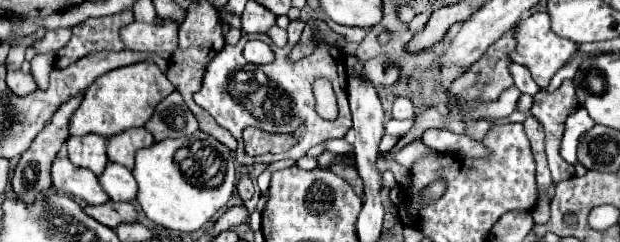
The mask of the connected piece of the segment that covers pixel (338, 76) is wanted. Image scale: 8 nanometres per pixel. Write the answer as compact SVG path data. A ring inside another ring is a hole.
M293 20L287 28L289 32L289 42L285 48L277 48L273 44L273 40L267 34L243 34L243 38L239 40L237 46L225 46L207 66L207 72L203 76L203 88L195 94L195 102L205 108L223 128L227 128L239 142L239 148L235 150L235 158L239 164L269 164L273 160L299 160L305 156L305 152L315 146L321 144L329 138L343 138L345 132L351 128L351 118L349 118L349 102L347 102L347 68L343 58L337 58L335 54L329 52L327 46L319 46L311 56L305 56L297 62L289 60L289 54L293 50L293 46L299 42L301 32L303 32L305 22L303 20ZM247 40L263 40L267 42L273 52L275 52L275 62L267 64L267 66L255 66L245 62L241 50L245 46ZM315 78L327 78L333 84L335 96L337 96L337 104L339 104L339 116L337 120L325 120L315 112L315 96L313 96L313 82ZM305 120L307 122L307 132L305 136L287 152L283 154L263 154L263 156L249 156L243 148L243 140L241 140L241 132L247 126L255 126L267 132L293 132L299 122Z

